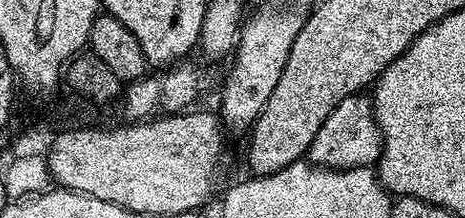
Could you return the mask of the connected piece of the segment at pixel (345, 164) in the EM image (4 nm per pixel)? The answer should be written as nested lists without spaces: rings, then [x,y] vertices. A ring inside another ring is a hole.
[[[366,94],[347,95],[329,117],[325,117],[325,125],[317,129],[317,137],[313,137],[313,145],[309,152],[312,164],[334,169],[348,171],[354,167],[371,167],[379,160],[383,152],[383,134],[375,120],[375,109]]]

